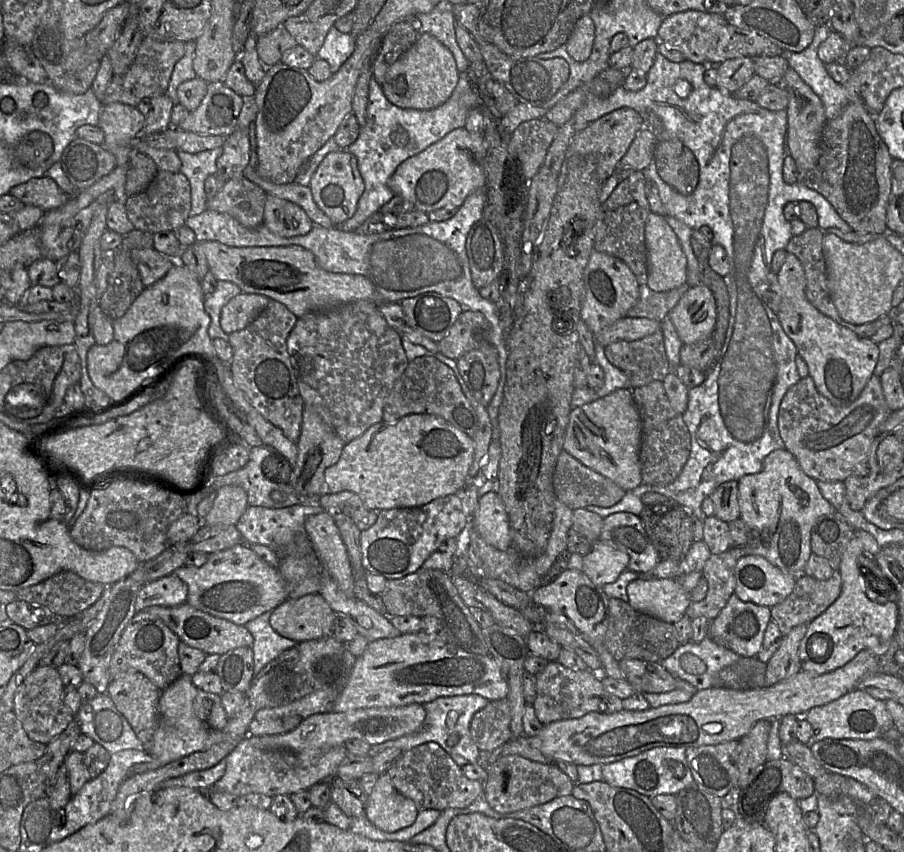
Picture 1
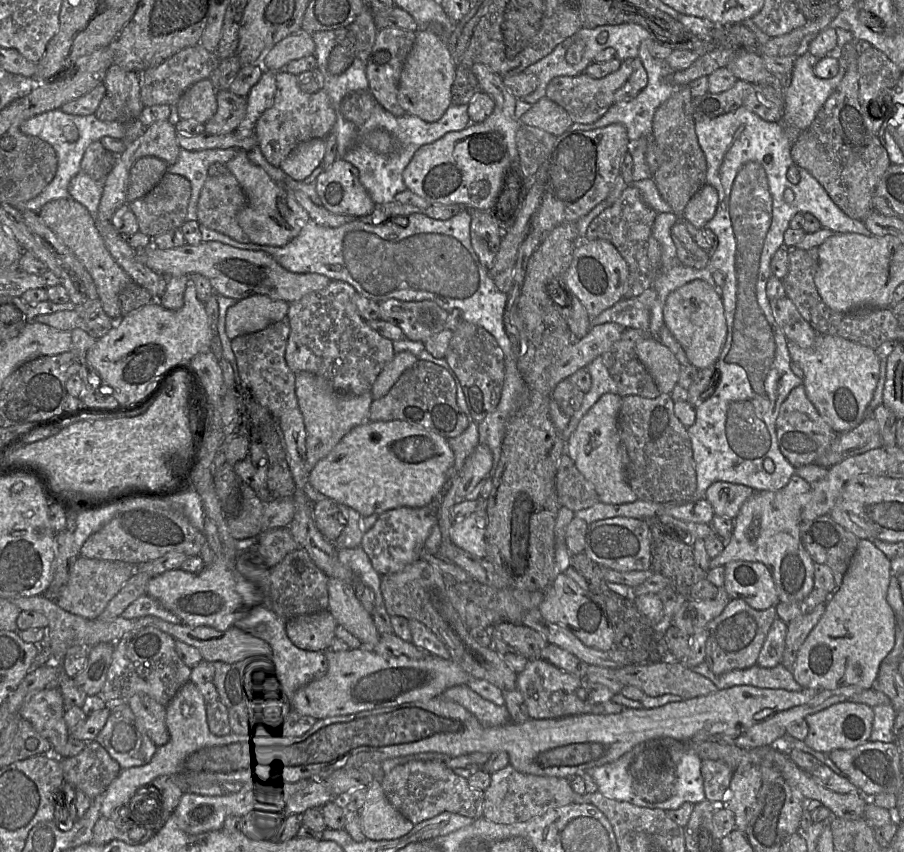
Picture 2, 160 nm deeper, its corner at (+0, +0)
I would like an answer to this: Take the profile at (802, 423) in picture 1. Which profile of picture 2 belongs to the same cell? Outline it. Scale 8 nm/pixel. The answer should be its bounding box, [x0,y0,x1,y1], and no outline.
[776,384,836,468]

